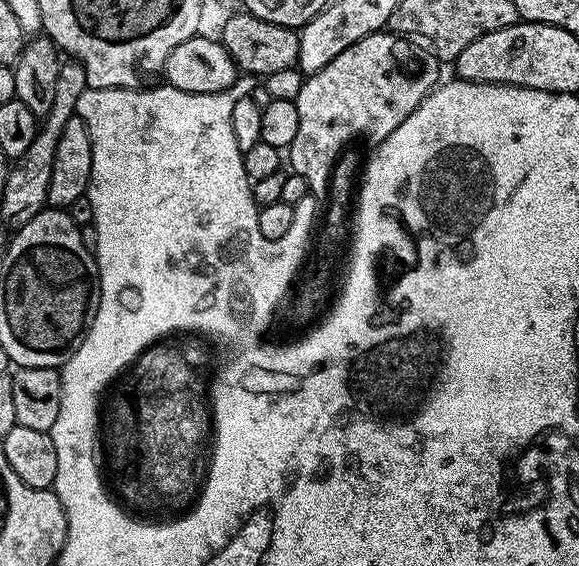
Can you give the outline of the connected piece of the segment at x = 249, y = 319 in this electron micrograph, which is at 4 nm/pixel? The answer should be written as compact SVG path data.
M242 74L232 87L219 93L187 93L168 85L153 85L148 89L130 89L128 87L89 87L78 98L77 112L87 125L93 142L93 160L91 161L91 181L89 182L89 200L93 210L92 227L97 234L95 258L97 260L97 278L101 285L101 297L97 301L97 312L93 315L85 340L76 353L60 368L63 381L63 405L59 405L61 419L77 419L83 415L83 409L89 409L87 397L99 397L106 380L124 363L126 357L133 355L141 343L149 343L152 334L159 330L171 332L181 327L201 326L203 331L212 331L228 339L242 340L252 338L266 321L275 306L275 300L281 300L283 288L289 283L289 275L297 268L300 247L305 247L301 231L296 227L287 229L283 237L268 239L259 233L259 205L253 200L251 181L243 169L243 152L236 143L232 128L231 111L240 98L250 96L255 84L254 76Z

